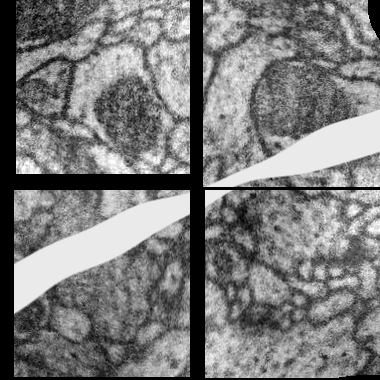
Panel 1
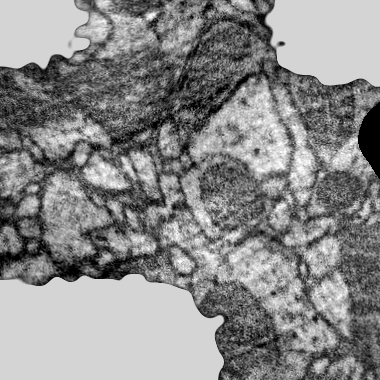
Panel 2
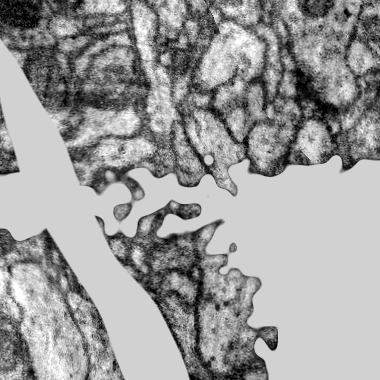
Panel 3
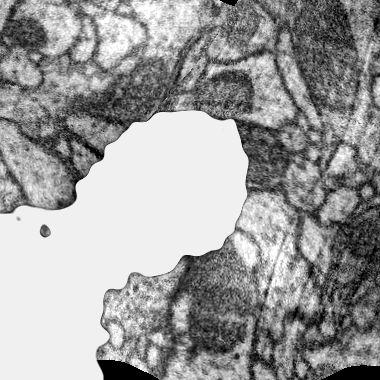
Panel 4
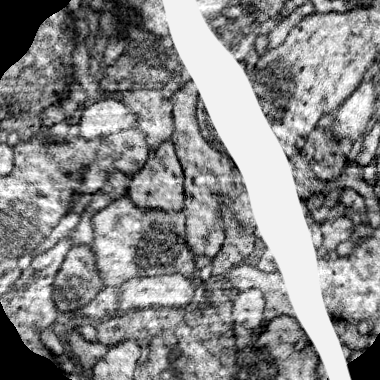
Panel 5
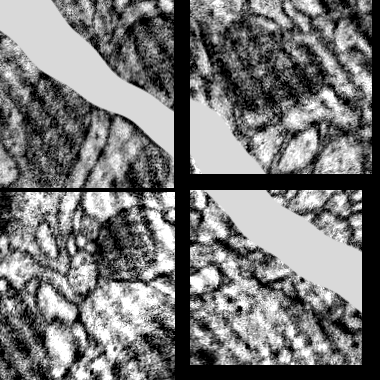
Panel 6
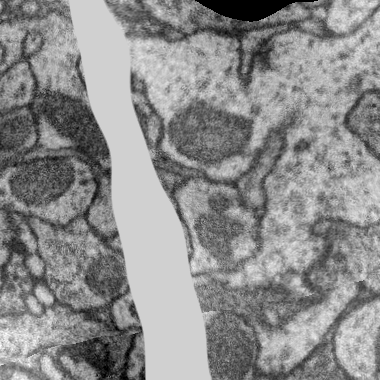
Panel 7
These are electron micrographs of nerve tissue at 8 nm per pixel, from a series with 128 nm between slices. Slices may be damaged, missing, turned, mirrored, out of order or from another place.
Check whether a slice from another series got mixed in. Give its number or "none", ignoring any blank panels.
7

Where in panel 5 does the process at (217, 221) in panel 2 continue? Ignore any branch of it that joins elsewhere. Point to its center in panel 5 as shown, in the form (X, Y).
(161, 184)

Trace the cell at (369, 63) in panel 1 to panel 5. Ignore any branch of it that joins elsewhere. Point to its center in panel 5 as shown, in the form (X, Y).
(277, 36)

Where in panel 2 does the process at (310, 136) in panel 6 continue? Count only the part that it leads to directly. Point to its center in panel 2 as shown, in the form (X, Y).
(102, 175)

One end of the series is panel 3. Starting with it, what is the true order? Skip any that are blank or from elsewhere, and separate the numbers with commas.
3, 5, 1, 4, 6, 2

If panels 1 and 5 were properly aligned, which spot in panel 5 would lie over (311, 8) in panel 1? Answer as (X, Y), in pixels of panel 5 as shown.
(230, 13)

